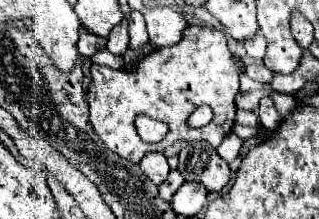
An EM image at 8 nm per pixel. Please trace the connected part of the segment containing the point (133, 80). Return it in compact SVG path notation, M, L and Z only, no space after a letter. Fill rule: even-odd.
M189 25L185 27L183 37L177 45L153 51L145 59L141 59L135 71L113 71L103 65L91 67L93 83L87 93L91 125L111 151L133 163L139 163L143 155L151 151L163 151L177 139L207 141L217 147L221 139L231 133L231 127L235 123L235 95L239 93L241 73L243 71L235 63L227 47L227 39L221 31ZM199 105L209 105L215 117L209 125L193 129L187 125L187 119ZM139 113L167 123L167 137L159 143L145 143L135 131L135 117Z

